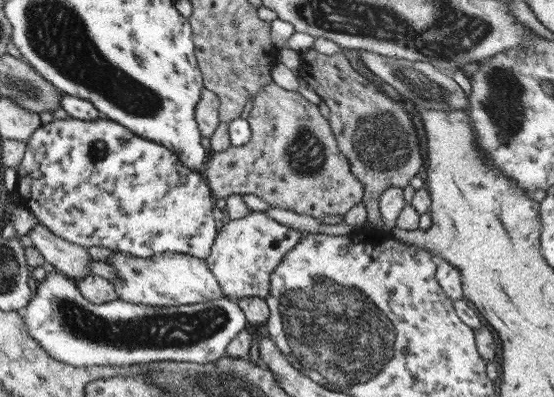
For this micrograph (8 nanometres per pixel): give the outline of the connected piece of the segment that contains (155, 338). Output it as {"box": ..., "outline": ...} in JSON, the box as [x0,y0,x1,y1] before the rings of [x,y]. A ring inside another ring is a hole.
{"box":[22,272,251,367],"outline":[[[55,272],[47,273],[46,277],[37,284],[37,292],[30,298],[28,305],[22,311],[23,320],[27,332],[57,361],[67,363],[73,367],[90,367],[91,365],[112,365],[112,366],[130,366],[133,364],[146,364],[156,361],[190,361],[196,364],[204,364],[214,362],[221,357],[227,355],[226,348],[228,344],[238,333],[244,329],[248,329],[251,323],[244,315],[241,307],[235,300],[228,297],[221,297],[220,299],[211,299],[207,303],[198,303],[192,305],[178,305],[174,306],[149,306],[143,303],[134,303],[129,301],[122,301],[120,299],[96,303],[86,299],[78,289],[77,281]]]}

